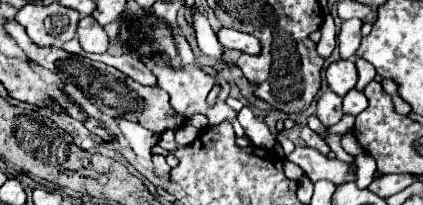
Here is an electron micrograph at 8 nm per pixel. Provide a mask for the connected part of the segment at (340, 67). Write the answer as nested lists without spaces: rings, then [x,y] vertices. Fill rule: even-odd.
[[[342,59],[342,61],[332,63],[326,69],[326,81],[334,93],[344,97],[350,89],[356,87],[356,81],[358,81],[358,71],[356,71],[354,59]]]

